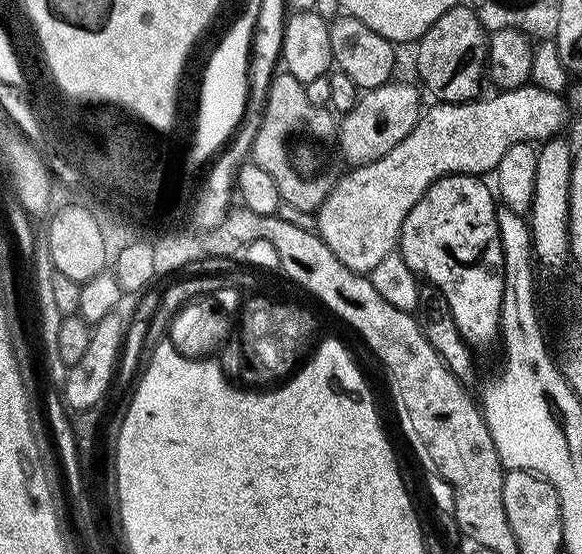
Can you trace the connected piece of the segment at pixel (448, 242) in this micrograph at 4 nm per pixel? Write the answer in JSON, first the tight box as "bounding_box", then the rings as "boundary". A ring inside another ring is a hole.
{"bounding_box":[398,173,505,349],"boundary":[[[453,173],[435,181],[406,215],[398,242],[403,268],[417,278],[431,281],[445,297],[460,336],[472,349],[490,347],[483,337],[496,339],[492,329],[500,325],[505,287],[496,218],[498,201],[493,190],[480,181],[479,176],[466,173]]]}

